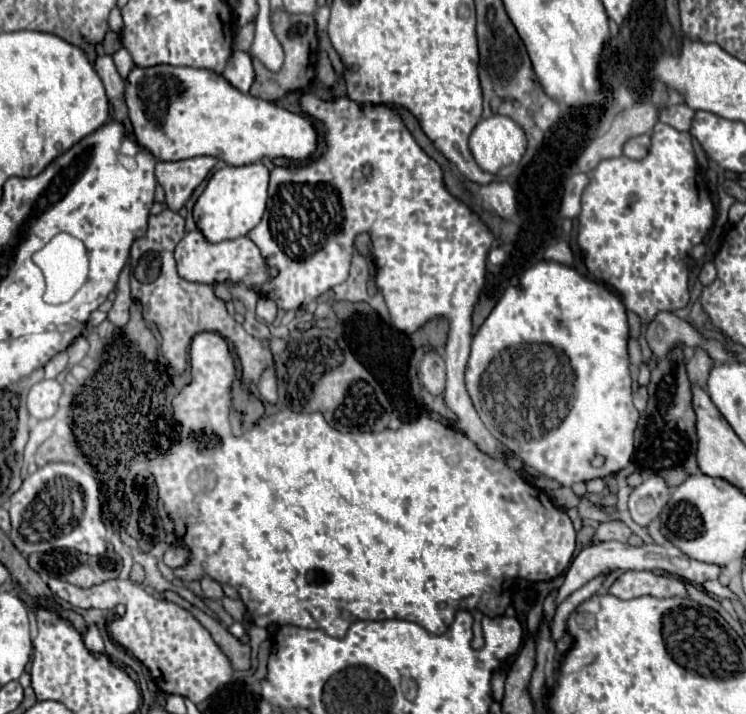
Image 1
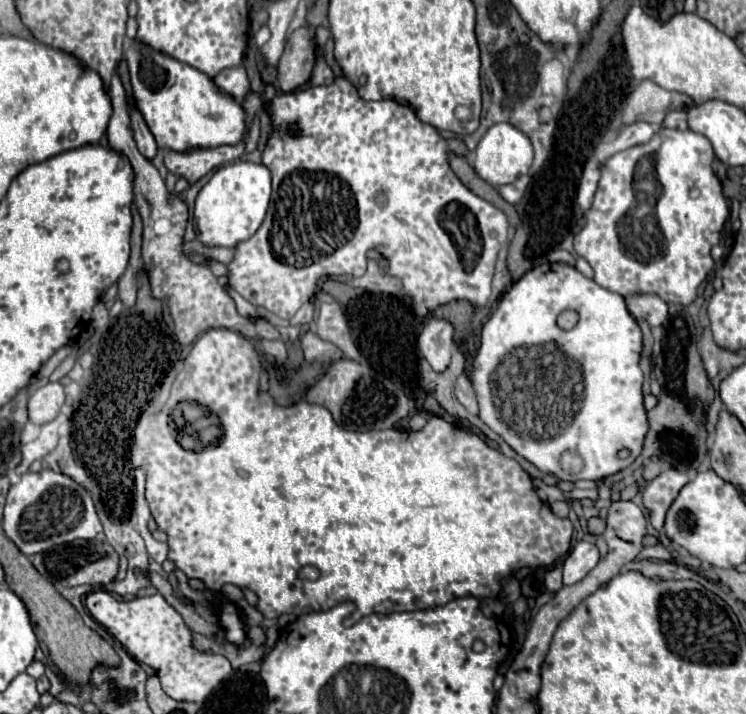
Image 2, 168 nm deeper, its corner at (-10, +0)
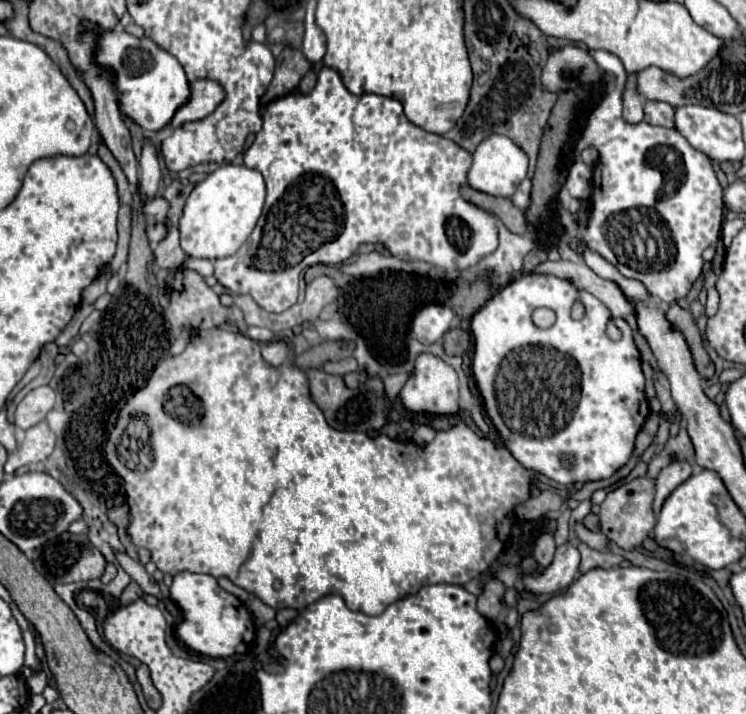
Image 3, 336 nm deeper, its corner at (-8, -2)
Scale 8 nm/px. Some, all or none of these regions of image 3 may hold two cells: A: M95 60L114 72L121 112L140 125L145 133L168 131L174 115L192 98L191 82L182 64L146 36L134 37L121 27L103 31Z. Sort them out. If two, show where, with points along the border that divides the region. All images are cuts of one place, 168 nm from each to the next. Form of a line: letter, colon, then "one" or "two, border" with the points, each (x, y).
A: one

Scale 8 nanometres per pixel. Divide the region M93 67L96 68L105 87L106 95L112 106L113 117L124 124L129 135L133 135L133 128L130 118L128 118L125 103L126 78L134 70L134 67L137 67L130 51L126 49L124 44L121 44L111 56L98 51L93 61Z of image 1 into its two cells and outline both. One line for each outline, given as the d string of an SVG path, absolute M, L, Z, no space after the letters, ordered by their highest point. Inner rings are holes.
M121 44L119 49L111 56L112 60L114 60L114 66L118 70L118 74L120 74L122 80L126 82L126 78L128 78L130 72L134 70L134 67L137 67L130 51L126 49L124 44Z
M98 51L93 61L93 67L96 68L100 80L105 87L106 95L112 106L113 117L124 124L129 135L133 135L133 128L130 118L128 118L125 103L125 81L118 74L112 56Z

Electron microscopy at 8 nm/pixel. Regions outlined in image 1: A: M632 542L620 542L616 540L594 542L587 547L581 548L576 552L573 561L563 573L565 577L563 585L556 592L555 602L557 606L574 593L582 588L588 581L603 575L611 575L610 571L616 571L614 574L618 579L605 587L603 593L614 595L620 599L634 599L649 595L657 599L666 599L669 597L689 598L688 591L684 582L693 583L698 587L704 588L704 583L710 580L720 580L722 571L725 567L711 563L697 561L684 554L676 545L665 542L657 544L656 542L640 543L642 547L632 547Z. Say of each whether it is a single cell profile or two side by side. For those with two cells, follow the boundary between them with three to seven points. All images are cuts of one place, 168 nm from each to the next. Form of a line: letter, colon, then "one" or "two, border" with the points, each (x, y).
A: two, border (617, 573), (625, 570), (660, 571), (672, 574), (683, 582)

